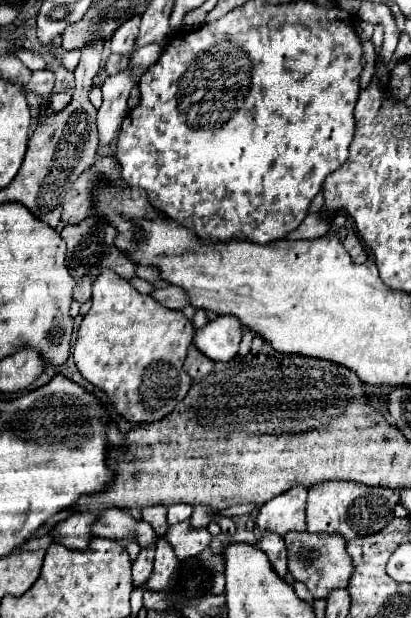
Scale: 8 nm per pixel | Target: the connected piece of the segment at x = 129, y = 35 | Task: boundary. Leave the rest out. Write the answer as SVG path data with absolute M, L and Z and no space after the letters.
M131 17L111 37L111 41L109 41L111 43L111 51L117 53L117 55L131 57L135 53L137 35L139 35L139 17Z

